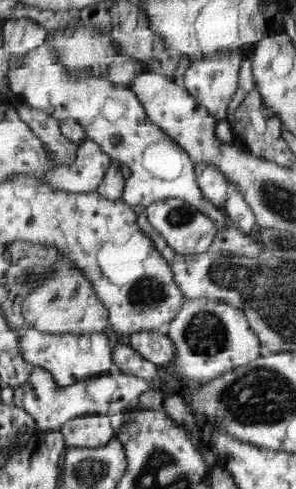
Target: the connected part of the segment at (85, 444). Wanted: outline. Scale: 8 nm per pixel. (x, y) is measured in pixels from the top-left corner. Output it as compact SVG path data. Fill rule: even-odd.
M82 415L74 418L61 429L68 447L96 448L106 446L116 437L108 415Z

